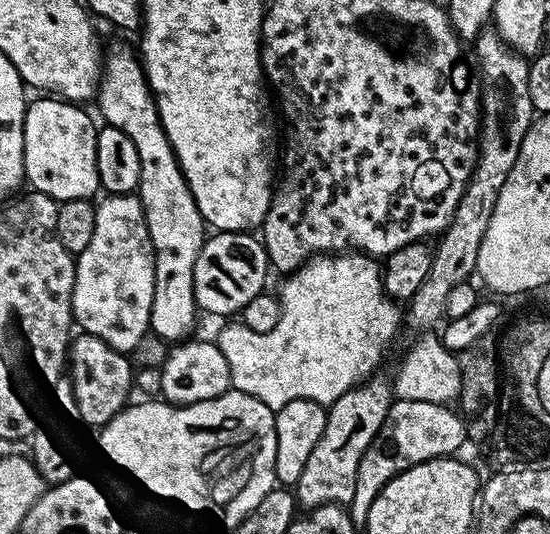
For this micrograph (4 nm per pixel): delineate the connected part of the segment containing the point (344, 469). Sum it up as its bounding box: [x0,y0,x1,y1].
[294,379,394,510]

